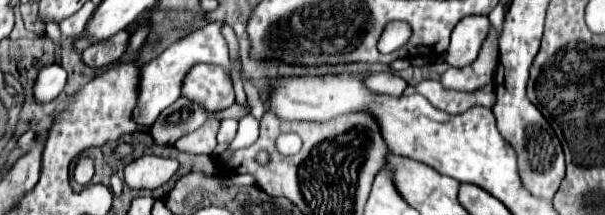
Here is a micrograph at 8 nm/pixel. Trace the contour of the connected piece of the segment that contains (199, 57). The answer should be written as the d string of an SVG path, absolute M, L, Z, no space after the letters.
M211 22L211 24L195 30L193 34L173 42L155 60L151 60L149 64L143 64L139 68L139 104L135 106L135 114L133 114L135 122L139 122L139 126L151 126L151 122L155 122L155 118L177 100L181 82L193 64L207 62L207 64L223 66L227 70L227 74L231 74L229 50L227 50L225 38L221 36L221 26L223 26L223 22Z

